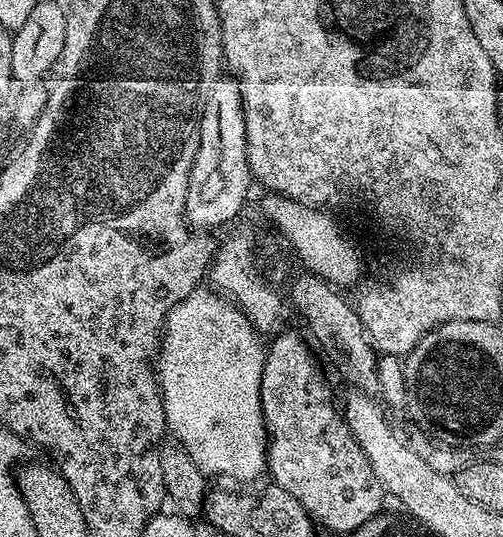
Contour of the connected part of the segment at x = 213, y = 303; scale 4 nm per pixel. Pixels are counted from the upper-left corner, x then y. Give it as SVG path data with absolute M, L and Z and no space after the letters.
M209 288L193 290L191 296L187 296L179 304L175 304L167 316L165 332L161 336L161 353L158 354L155 363L157 380L161 383L161 399L165 409L165 424L168 433L189 453L191 460L195 460L197 467L207 476L222 474L225 478L234 478L237 481L234 483L249 484L245 482L253 482L260 474L264 475L266 473L269 465L270 437L265 429L265 417L263 416L263 404L261 403L261 381L263 380L267 346L264 341L262 343L261 341L263 341L262 335L257 327L254 326L252 320L241 311L241 307L228 297L222 296Z

